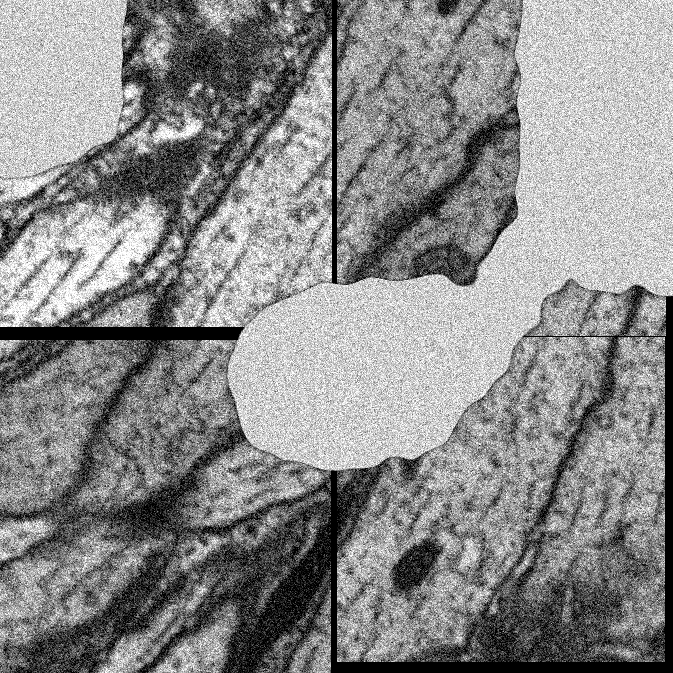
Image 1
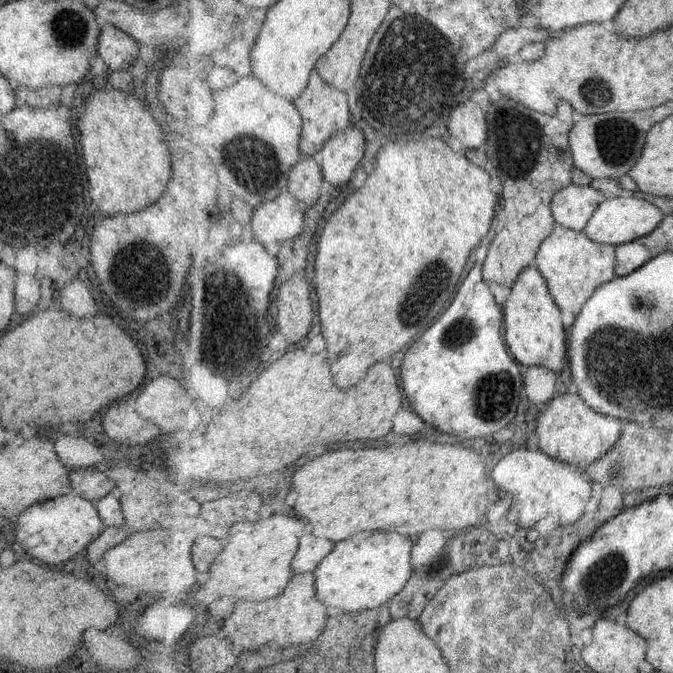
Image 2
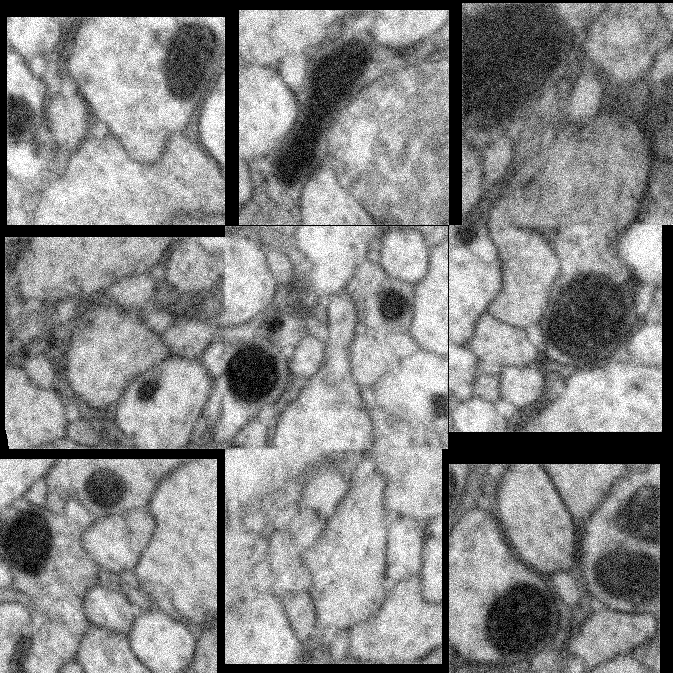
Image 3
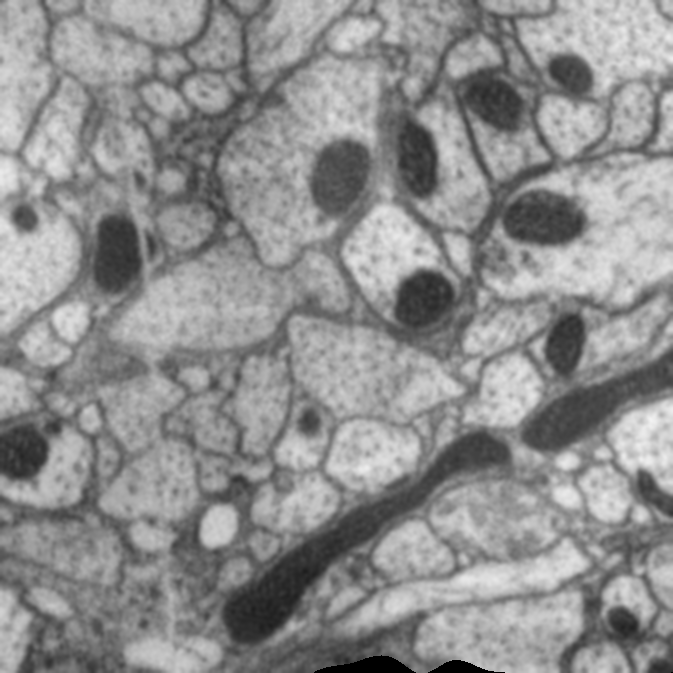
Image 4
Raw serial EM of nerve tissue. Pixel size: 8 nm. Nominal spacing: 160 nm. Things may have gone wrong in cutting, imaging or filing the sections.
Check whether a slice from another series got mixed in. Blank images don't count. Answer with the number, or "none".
1

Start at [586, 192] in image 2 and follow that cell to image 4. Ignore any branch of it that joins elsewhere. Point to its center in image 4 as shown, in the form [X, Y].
[483, 52]

